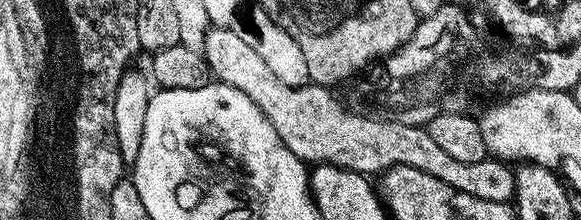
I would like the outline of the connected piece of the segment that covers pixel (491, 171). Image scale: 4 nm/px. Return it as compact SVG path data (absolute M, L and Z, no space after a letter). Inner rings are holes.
M212 27L207 32L207 46L203 53L212 74L222 84L245 91L245 95L261 107L265 119L273 123L273 131L281 135L281 143L285 143L285 147L304 163L336 165L364 175L382 175L398 165L417 167L417 171L425 171L457 191L477 199L489 199L489 203L508 203L514 198L515 174L508 162L489 155L481 163L461 163L437 147L437 142L429 139L426 128L403 125L398 119L378 121L363 113L354 114L325 85L308 83L289 87L289 83L281 83L281 79L269 71L265 59L261 59L261 55L257 55L257 51L253 51L234 28Z

